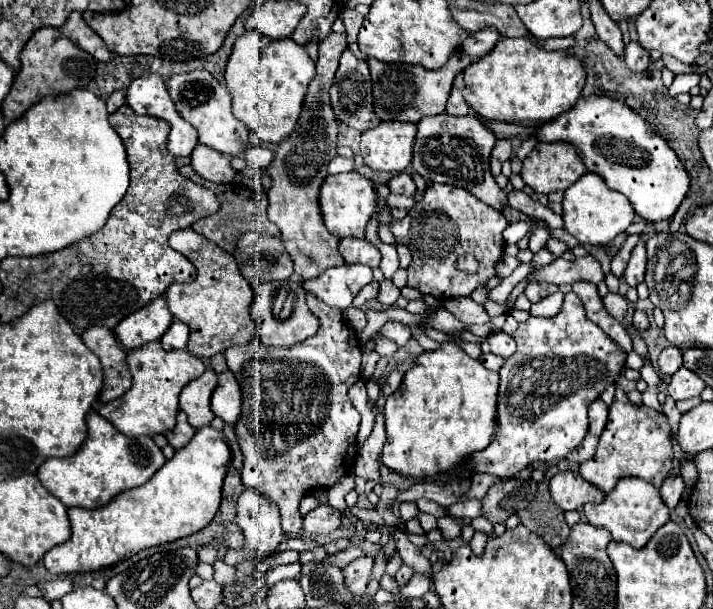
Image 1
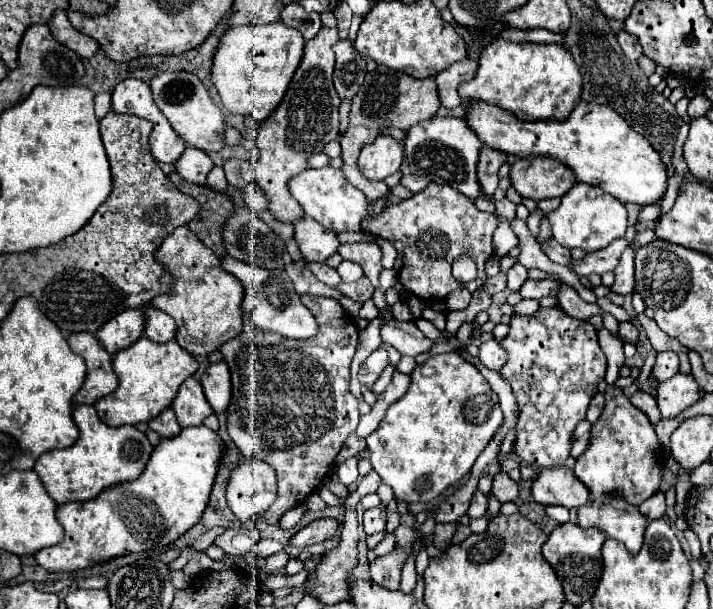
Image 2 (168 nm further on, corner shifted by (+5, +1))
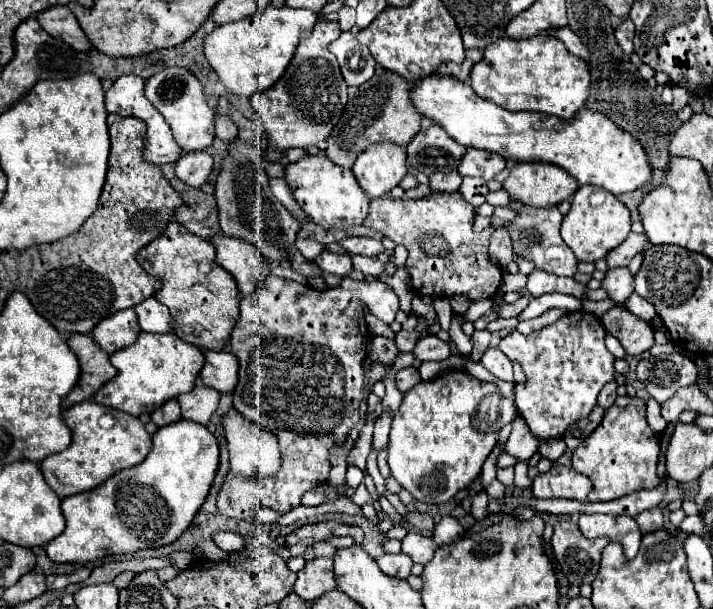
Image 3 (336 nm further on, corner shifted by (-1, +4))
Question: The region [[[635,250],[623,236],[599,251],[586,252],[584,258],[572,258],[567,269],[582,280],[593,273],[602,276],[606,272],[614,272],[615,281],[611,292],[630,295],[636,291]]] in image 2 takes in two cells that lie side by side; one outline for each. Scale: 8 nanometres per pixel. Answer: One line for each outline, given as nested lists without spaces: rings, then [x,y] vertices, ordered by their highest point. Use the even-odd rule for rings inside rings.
[[[624,236],[620,237],[599,251],[586,252],[584,258],[572,258],[567,264],[567,269],[582,280],[593,273],[602,276],[606,272],[613,272],[618,266],[622,252],[628,246],[630,246],[628,240]]]
[[[626,247],[619,259],[618,266],[614,269],[615,281],[611,292],[620,295],[630,295],[635,292],[635,248]]]

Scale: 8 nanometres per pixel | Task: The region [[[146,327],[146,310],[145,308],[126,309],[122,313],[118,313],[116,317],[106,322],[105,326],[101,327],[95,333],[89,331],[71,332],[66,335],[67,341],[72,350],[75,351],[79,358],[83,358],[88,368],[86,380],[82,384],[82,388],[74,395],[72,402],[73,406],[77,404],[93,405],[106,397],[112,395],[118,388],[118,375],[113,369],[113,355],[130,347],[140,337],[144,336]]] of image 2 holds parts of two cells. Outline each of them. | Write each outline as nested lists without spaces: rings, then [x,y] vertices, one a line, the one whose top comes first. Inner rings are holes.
[[[145,308],[126,309],[106,322],[95,334],[106,351],[115,355],[144,336],[145,327]]]
[[[89,331],[71,332],[66,335],[72,350],[83,358],[88,368],[82,388],[74,395],[73,406],[93,405],[112,395],[118,388],[118,375],[113,369],[113,355],[100,344],[95,333]]]

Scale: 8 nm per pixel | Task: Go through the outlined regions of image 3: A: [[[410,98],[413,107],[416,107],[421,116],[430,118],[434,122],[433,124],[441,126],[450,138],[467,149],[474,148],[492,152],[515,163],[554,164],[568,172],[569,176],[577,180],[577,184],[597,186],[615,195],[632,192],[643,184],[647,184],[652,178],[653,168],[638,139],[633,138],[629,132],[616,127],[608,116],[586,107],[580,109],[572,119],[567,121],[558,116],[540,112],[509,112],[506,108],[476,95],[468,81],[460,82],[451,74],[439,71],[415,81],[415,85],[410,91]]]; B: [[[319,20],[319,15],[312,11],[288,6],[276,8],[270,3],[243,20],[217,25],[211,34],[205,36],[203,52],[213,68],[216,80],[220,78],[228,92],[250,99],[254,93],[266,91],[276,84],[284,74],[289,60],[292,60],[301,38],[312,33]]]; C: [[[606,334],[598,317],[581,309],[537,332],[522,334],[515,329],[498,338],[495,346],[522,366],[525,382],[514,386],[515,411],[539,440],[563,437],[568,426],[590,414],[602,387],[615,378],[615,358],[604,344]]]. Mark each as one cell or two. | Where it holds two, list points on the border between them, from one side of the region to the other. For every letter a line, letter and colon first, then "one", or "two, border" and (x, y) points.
A: one
B: one
C: one

